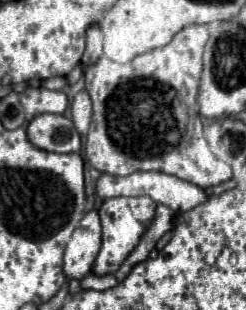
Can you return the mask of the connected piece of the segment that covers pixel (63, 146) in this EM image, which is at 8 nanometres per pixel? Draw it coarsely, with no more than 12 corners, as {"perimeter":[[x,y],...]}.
{"perimeter":[[37,115],[29,141],[51,153],[79,153],[65,115]]}

